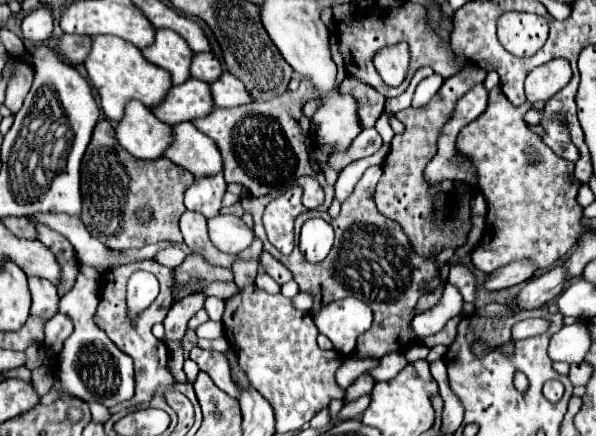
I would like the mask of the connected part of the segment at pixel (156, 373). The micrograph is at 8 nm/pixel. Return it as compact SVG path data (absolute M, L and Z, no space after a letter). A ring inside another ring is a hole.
M146 259L146 261L140 261L140 263L128 263L128 265L120 265L116 269L110 269L108 273L104 273L104 281L108 281L108 289L102 287L102 293L100 293L100 303L98 303L98 311L94 315L94 321L96 325L110 337L110 341L122 349L126 355L130 355L134 359L134 373L136 373L136 393L134 396L126 402L117 404L114 407L108 408L111 413L119 412L123 409L127 409L132 406L136 406L136 403L144 403L144 401L150 401L154 389L160 385L160 383L174 383L174 377L168 373L166 369L166 363L168 363L168 349L162 341L158 341L154 335L152 335L152 325L158 323L158 321L164 321L166 313L170 311L170 305L174 303L172 301L172 273L174 269L170 267L164 267L160 263L156 263L154 259ZM138 269L144 269L144 271L150 271L156 275L156 279L160 281L160 295L154 299L154 303L150 307L146 307L142 313L138 313L136 317L130 317L128 315L128 305L126 305L126 283L128 283L128 277L138 271Z

